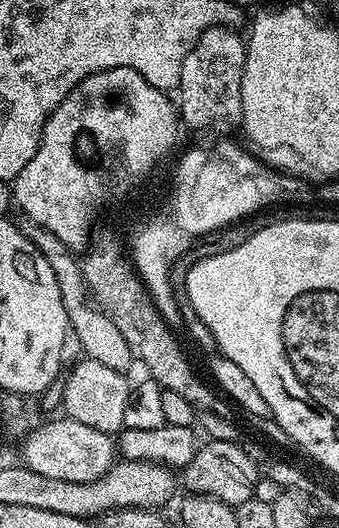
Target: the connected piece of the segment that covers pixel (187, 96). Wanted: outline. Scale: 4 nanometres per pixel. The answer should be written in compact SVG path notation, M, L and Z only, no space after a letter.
M210 26L201 32L197 44L185 56L185 64L181 64L177 109L180 119L195 130L205 129L210 122L236 121L243 113L241 76L245 72L247 43L239 32L230 26Z

